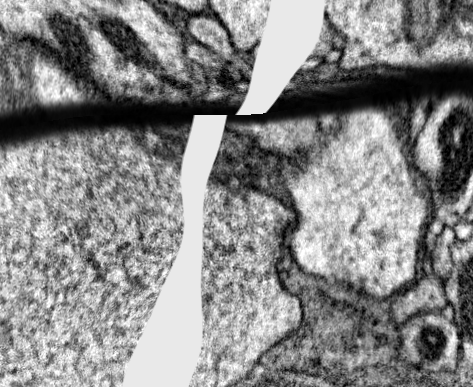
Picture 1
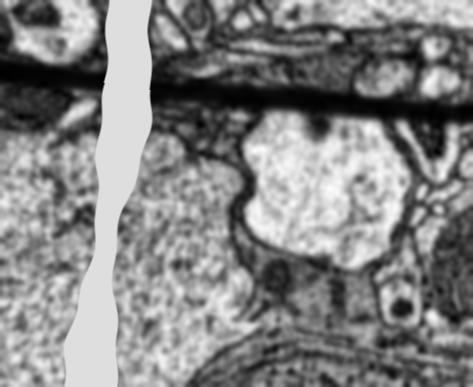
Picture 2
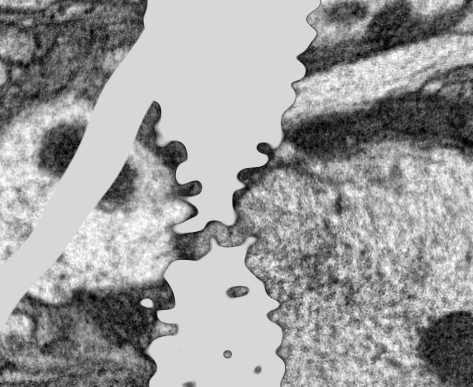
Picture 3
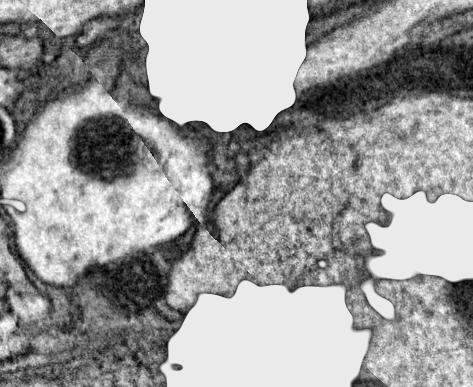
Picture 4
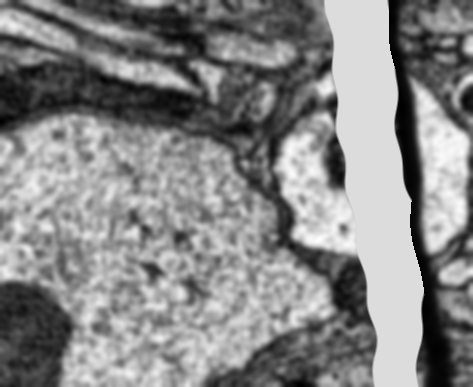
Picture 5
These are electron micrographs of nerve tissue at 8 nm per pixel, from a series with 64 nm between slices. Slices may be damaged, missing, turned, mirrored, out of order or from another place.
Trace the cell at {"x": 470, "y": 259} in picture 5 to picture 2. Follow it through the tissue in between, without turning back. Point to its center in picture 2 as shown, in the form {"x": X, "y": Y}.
{"x": 402, "y": 302}

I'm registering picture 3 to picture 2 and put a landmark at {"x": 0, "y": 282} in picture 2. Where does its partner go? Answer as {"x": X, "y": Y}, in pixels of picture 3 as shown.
{"x": 407, "y": 315}

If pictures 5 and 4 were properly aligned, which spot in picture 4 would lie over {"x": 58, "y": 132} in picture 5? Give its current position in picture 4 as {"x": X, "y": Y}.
{"x": 433, "y": 107}

